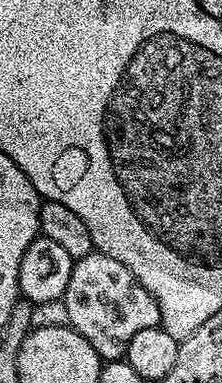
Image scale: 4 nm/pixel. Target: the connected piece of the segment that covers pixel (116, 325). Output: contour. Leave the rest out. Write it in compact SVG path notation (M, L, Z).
M97 252L75 261L72 276L68 276L68 288L61 300L67 306L68 325L80 332L80 336L84 336L84 340L88 340L104 360L121 359L128 348L128 340L132 340L136 332L144 332L144 328L157 326L162 320L156 300L132 276L132 272L118 260L112 260L112 256Z

